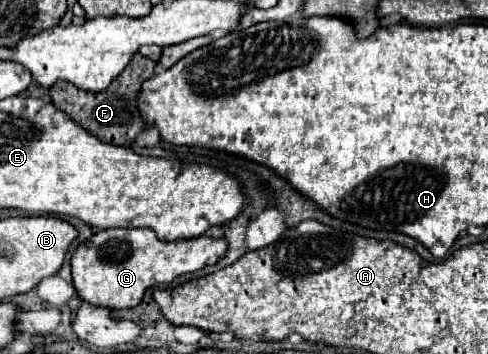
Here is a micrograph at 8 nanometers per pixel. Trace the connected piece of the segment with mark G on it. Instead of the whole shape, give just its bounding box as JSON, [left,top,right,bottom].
[73,228,227,310]

